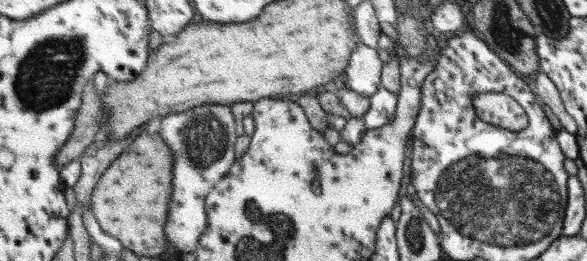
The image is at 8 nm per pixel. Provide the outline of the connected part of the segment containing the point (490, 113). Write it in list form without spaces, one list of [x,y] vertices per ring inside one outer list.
[[[475,94],[471,96],[471,102],[471,111],[483,123],[511,132],[521,132],[527,128],[528,119],[523,108],[506,94]]]

